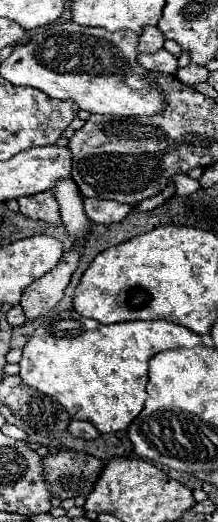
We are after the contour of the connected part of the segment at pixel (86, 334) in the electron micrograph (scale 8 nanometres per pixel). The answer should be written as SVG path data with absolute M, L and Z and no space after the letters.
M74 309L54 313L40 321L34 335L24 347L20 361L20 377L26 385L52 395L72 413L72 419L90 421L100 433L124 431L132 419L142 411L146 401L146 383L148 383L148 361L158 351L176 349L176 347L198 347L202 345L200 335L192 333L186 327L168 321L128 321L114 325L100 325L94 319L84 319Z

